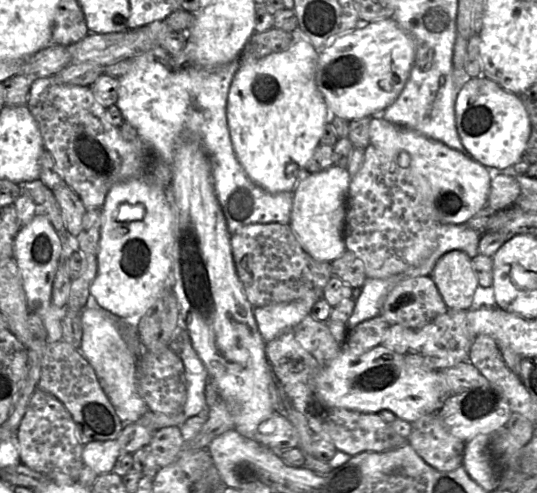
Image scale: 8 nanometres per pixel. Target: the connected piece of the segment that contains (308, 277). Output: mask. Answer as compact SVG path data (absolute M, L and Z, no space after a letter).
M274 222L246 225L232 234L231 249L236 273L253 307L292 302L304 297L310 291L320 291L322 297L324 287L334 276L331 262L319 261L306 252L290 224Z

